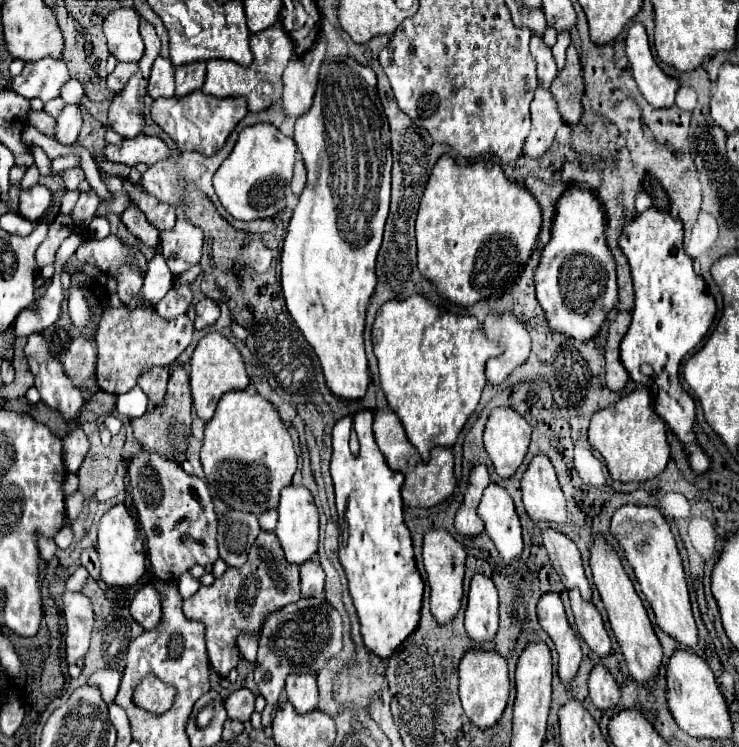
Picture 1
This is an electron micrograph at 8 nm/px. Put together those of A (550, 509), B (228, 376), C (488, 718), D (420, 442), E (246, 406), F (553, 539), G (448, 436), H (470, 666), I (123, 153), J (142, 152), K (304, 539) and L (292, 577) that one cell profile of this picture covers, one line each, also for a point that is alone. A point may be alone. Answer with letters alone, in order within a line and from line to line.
A
B
C H
D G
E
F
I J
K
L

